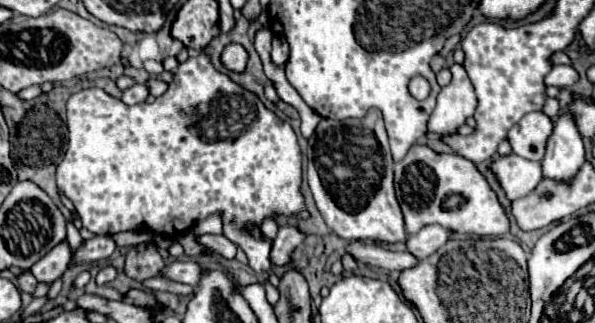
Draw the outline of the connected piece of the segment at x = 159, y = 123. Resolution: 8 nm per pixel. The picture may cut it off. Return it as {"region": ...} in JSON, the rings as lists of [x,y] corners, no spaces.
{"region":[[[191,54],[187,58],[187,62],[179,64],[179,68],[173,74],[173,82],[169,84],[169,90],[163,96],[159,96],[153,104],[145,102],[145,104],[137,104],[137,106],[127,106],[123,100],[109,96],[101,88],[87,88],[87,90],[75,92],[67,100],[67,128],[69,128],[69,148],[67,148],[61,164],[57,166],[57,186],[75,204],[75,208],[83,220],[83,226],[87,230],[91,230],[93,234],[111,236],[121,230],[147,228],[147,230],[153,230],[155,234],[175,240],[177,236],[185,234],[193,226],[193,222],[203,220],[209,214],[223,212],[223,234],[231,242],[235,242],[237,246],[241,246],[245,250],[245,254],[249,256],[249,266],[255,272],[269,272],[271,270],[271,260],[269,260],[271,244],[245,234],[243,228],[247,228],[249,224],[261,224],[267,216],[273,216],[273,214],[307,216],[307,210],[303,206],[303,196],[301,196],[301,150],[299,150],[293,128],[287,122],[283,122],[281,118],[277,118],[271,110],[267,110],[255,94],[243,90],[239,84],[231,82],[225,74],[219,74],[205,54]]]}

